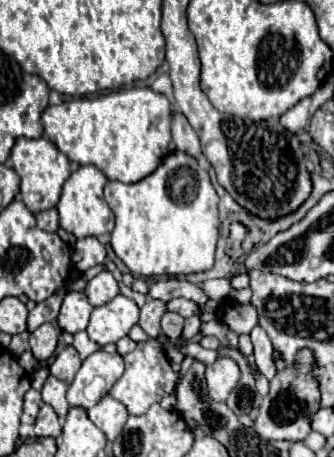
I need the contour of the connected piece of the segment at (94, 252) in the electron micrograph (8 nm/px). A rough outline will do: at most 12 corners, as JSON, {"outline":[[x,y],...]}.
{"outline":[[80,238],[72,262],[80,272],[104,262],[98,238]]}

